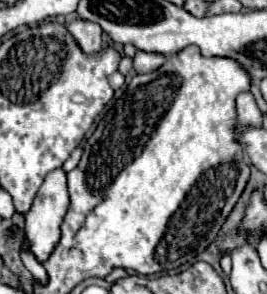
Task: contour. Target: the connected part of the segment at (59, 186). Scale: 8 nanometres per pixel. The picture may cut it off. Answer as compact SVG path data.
M59 168L59 170L53 170L51 174L47 174L43 186L39 188L29 212L25 214L25 242L29 244L29 250L31 254L39 260L39 262L45 262L51 252L55 250L55 246L59 244L59 238L61 238L61 222L63 222L63 216L69 208L69 194L67 194L67 174Z

